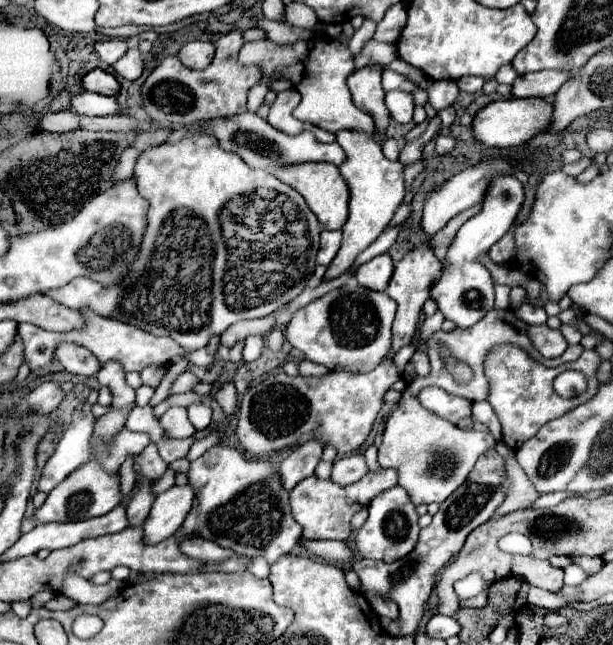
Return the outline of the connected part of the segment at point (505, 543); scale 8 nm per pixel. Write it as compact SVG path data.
M520 533L509 534L503 536L498 546L503 551L508 551L513 554L521 555L531 555L532 554L532 545L530 536L523 535Z

